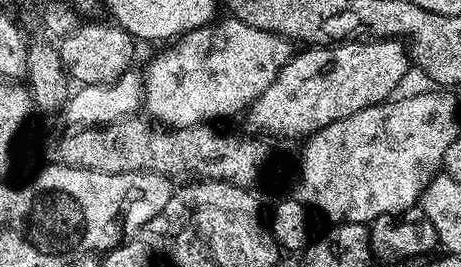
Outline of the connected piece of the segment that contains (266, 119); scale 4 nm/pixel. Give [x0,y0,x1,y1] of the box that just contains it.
[248,38,412,137]

